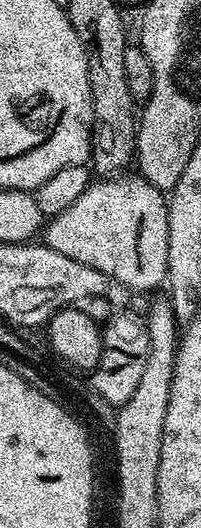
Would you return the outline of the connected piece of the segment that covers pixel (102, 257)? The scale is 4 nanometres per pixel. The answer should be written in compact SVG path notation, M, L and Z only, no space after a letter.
M126 172L121 176L106 176L91 181L90 186L69 208L64 208L44 226L44 245L56 252L64 252L71 260L80 260L112 280L120 280L132 292L154 290L168 278L168 198L148 180L137 173Z

